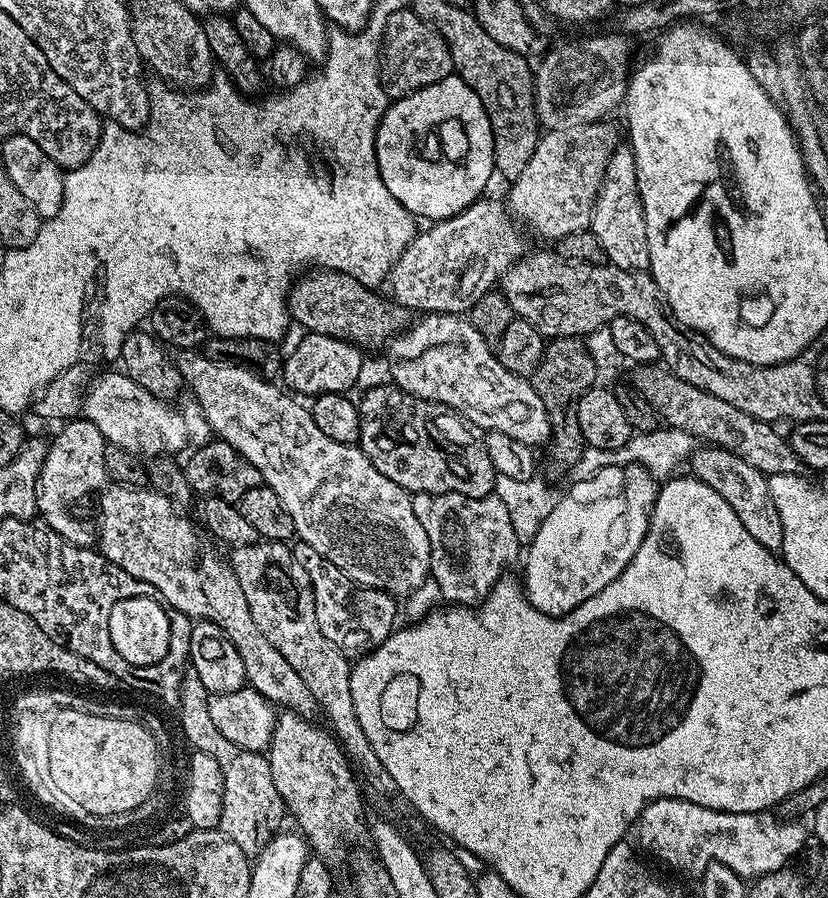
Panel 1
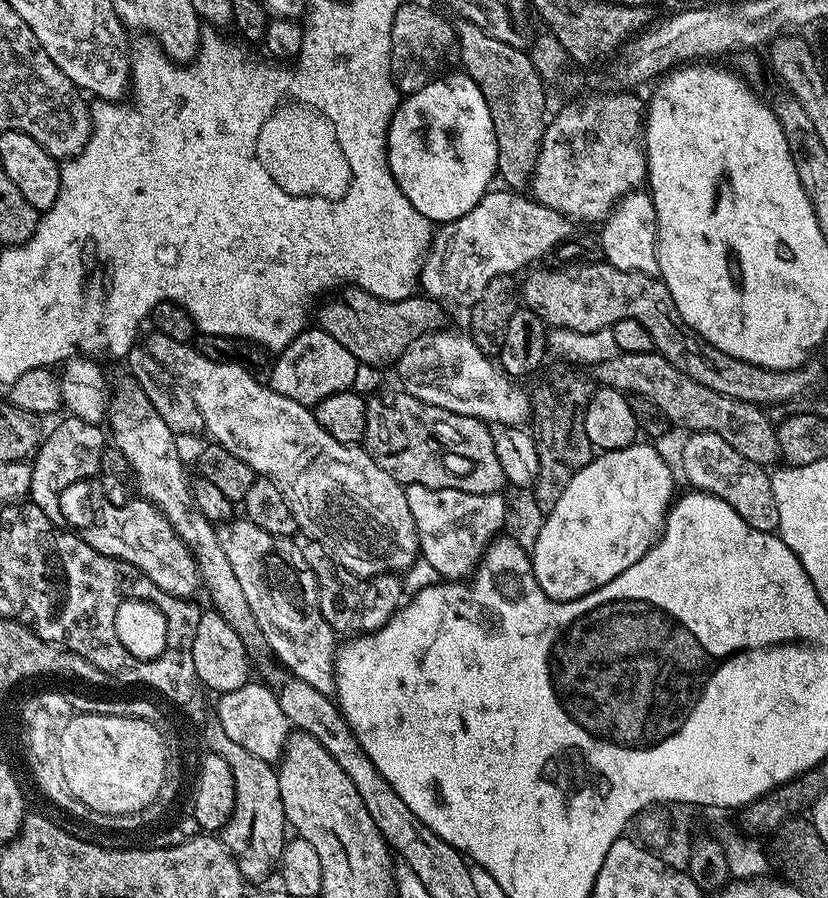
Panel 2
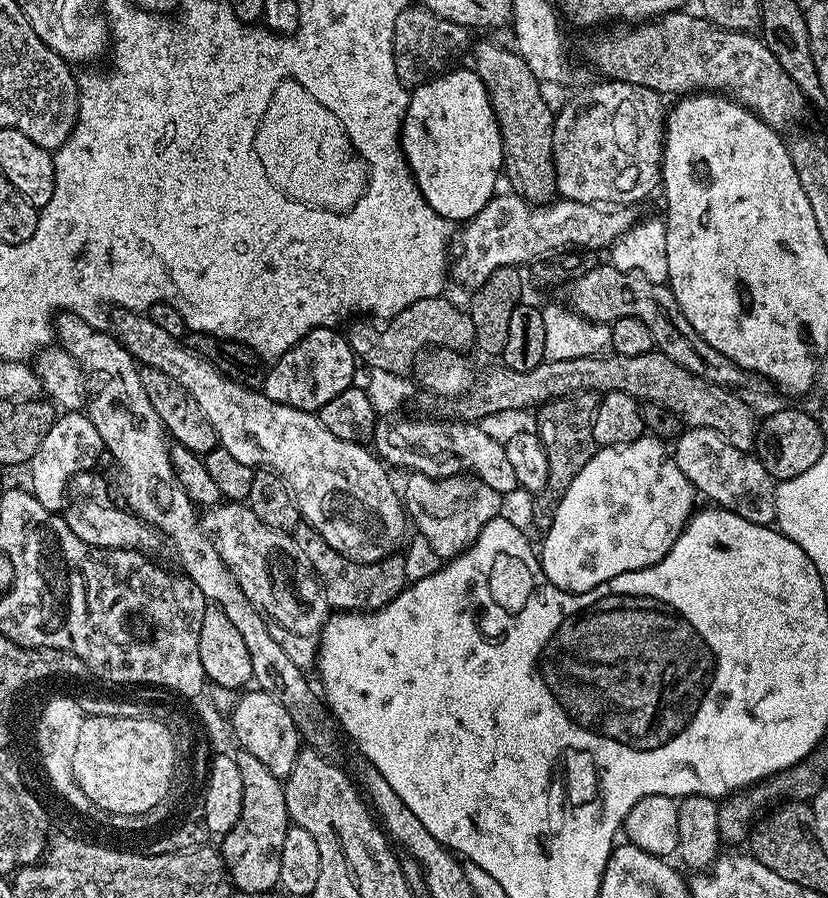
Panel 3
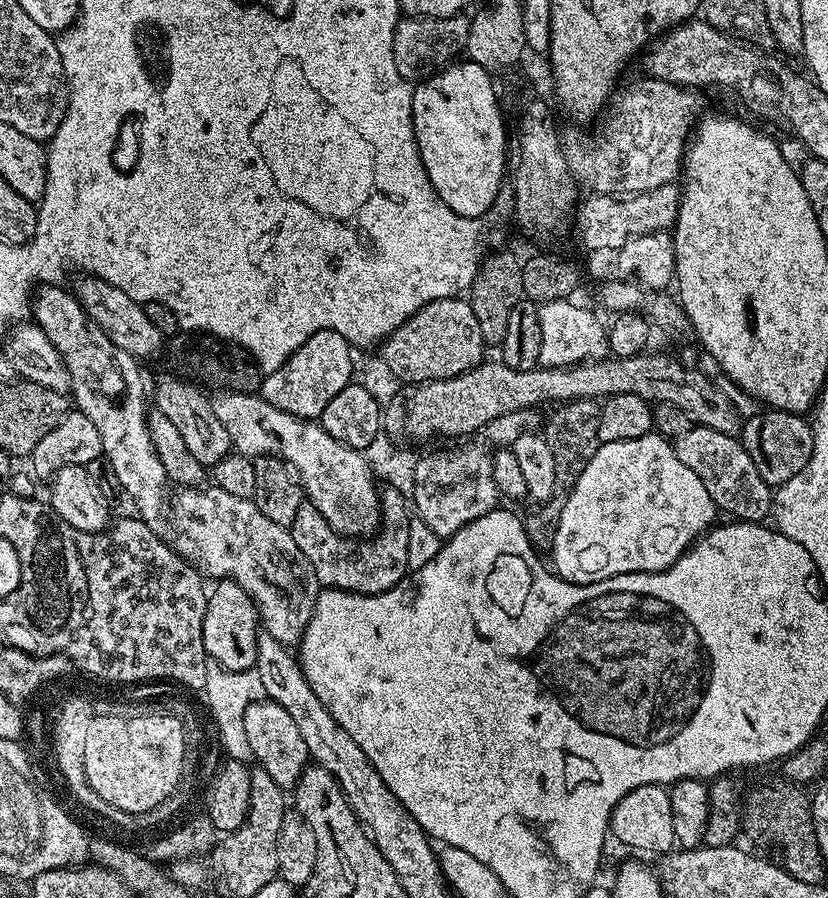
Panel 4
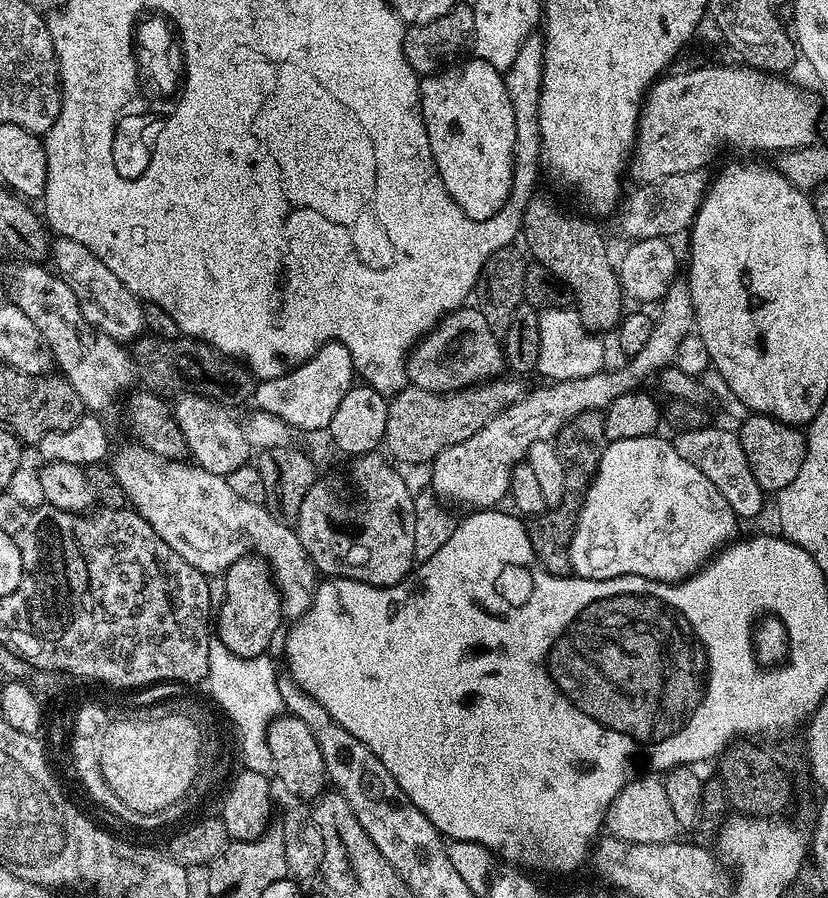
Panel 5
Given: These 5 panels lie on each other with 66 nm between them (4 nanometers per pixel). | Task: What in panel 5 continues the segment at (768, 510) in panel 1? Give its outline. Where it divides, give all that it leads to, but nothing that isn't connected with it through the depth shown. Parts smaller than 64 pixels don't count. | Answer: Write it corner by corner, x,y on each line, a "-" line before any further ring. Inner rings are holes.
705,426
698,430
686,430
675,433
674,443
678,454
686,458
693,466
698,466
710,482
714,482
722,498
736,511
737,517
756,516
764,508
766,494
754,479
754,470
750,470
750,462
746,462
746,454
740,445
740,437
735,431
727,432
724,428

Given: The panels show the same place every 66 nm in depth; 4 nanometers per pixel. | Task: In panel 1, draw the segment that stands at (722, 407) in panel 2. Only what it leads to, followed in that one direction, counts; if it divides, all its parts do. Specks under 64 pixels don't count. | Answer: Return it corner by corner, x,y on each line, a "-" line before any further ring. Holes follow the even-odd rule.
659,363
637,364
631,371
632,387
643,394
650,406
654,406
667,427
681,428
705,445
725,448
738,454
738,458
750,462
754,470
767,477
778,474
794,475
801,471
800,459
798,454
794,454
789,437
779,436
769,421
754,418
743,410
730,406
730,402
722,402
722,398
714,398
714,394
698,390
698,386
690,386
690,382
682,382
682,378
678,378

